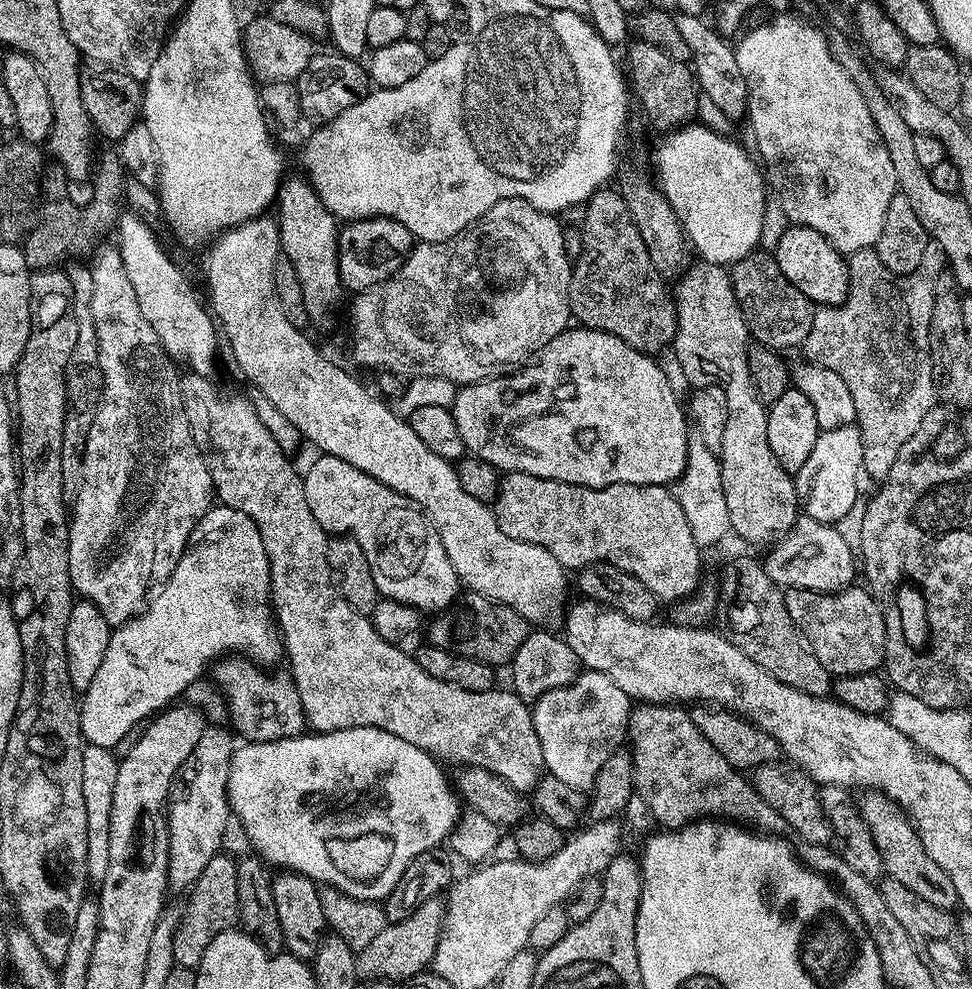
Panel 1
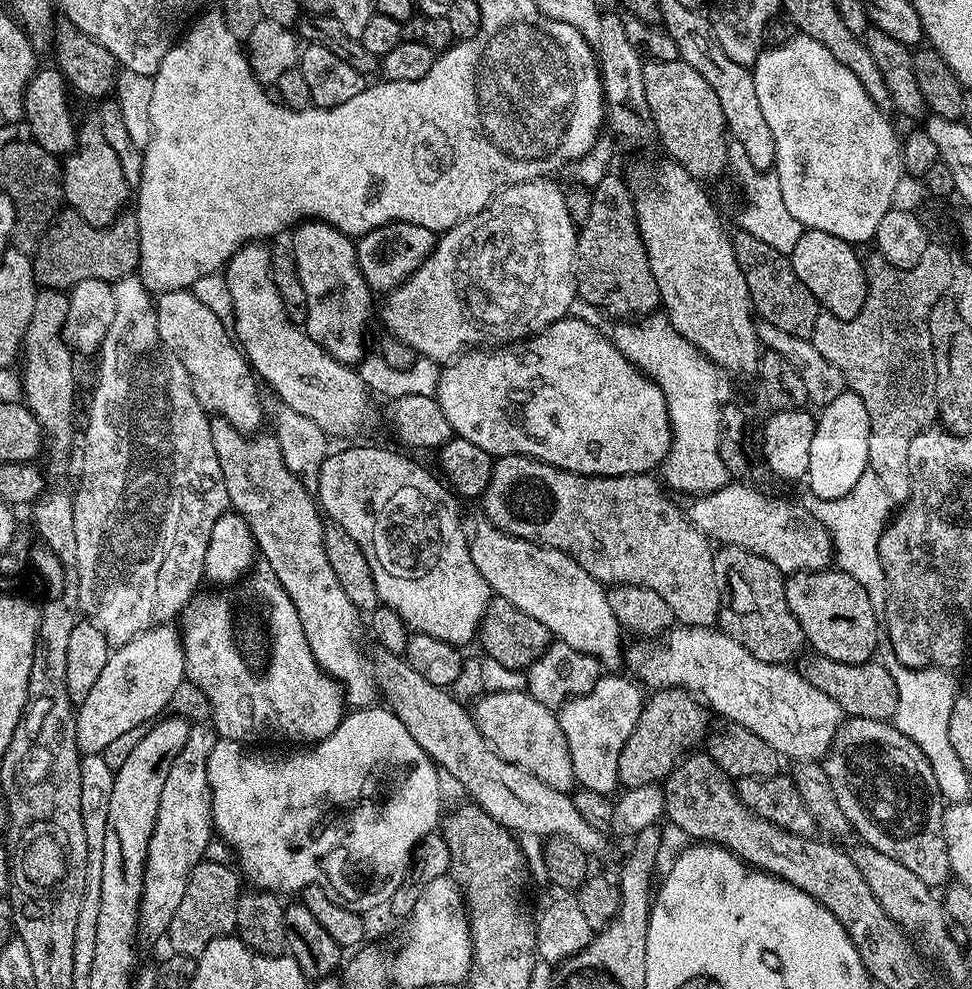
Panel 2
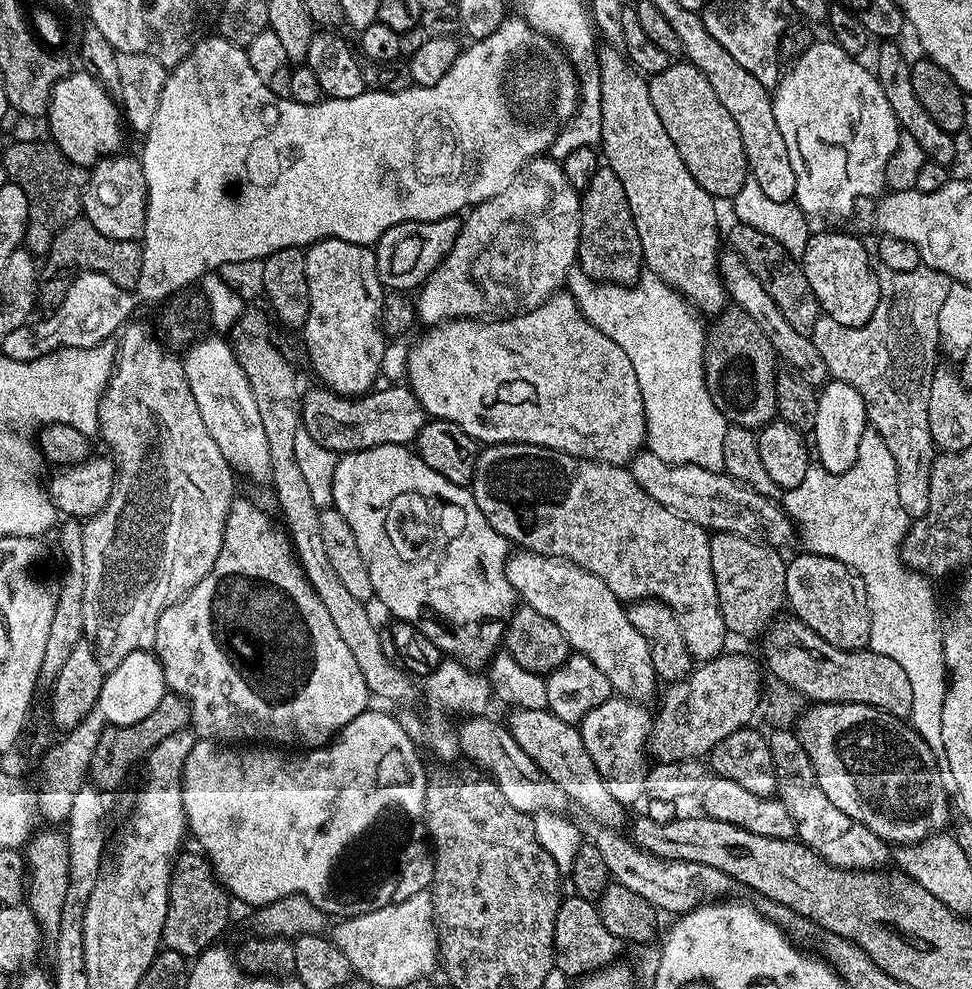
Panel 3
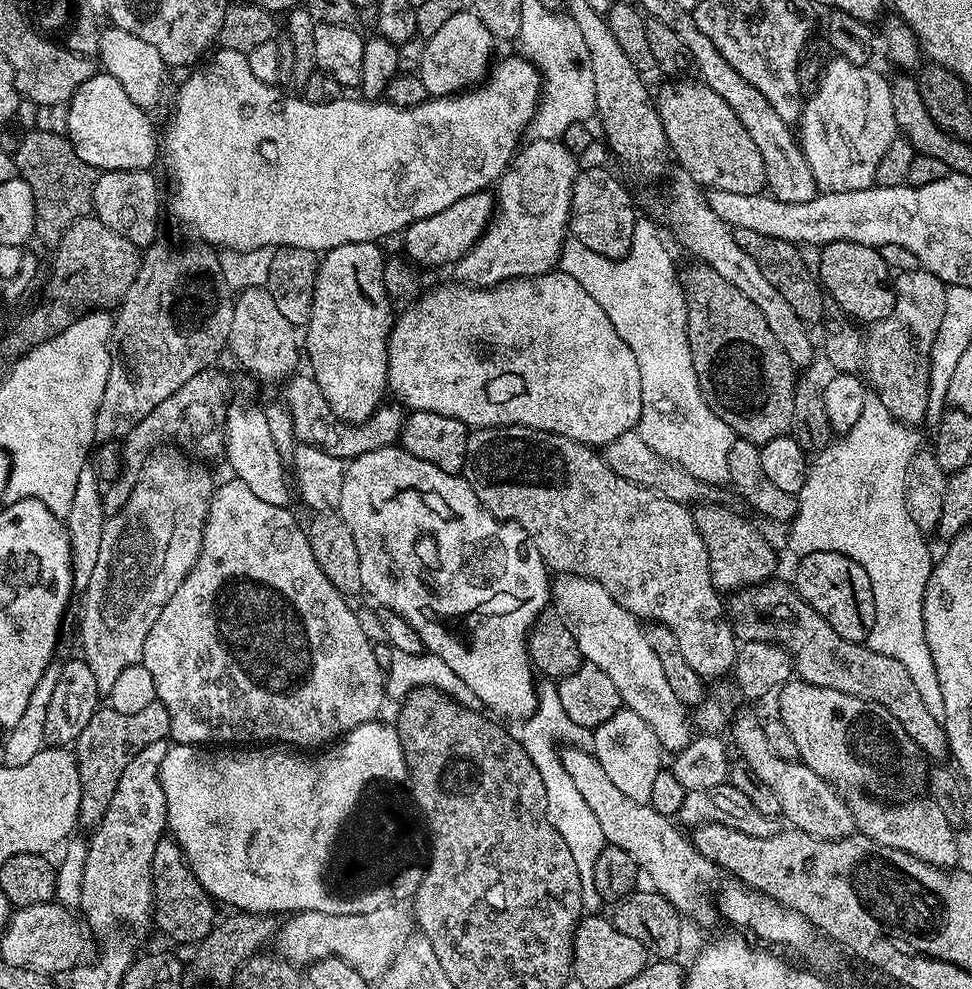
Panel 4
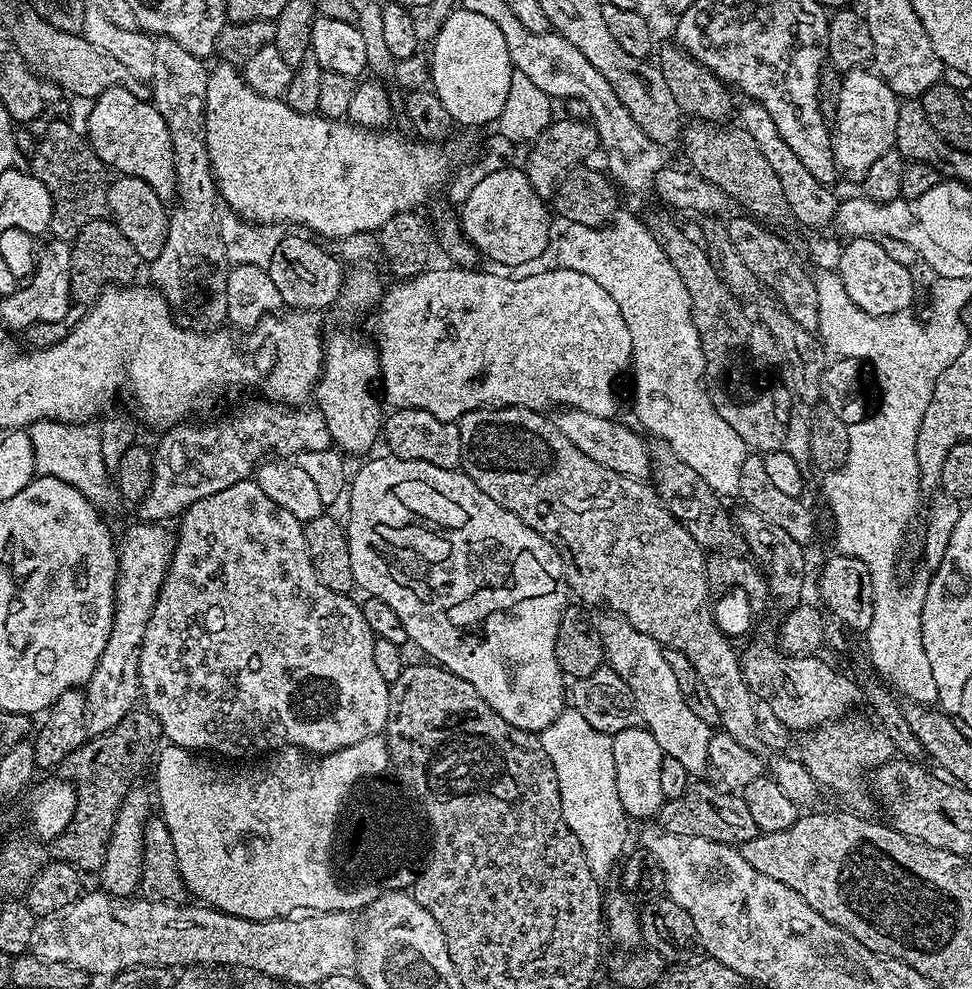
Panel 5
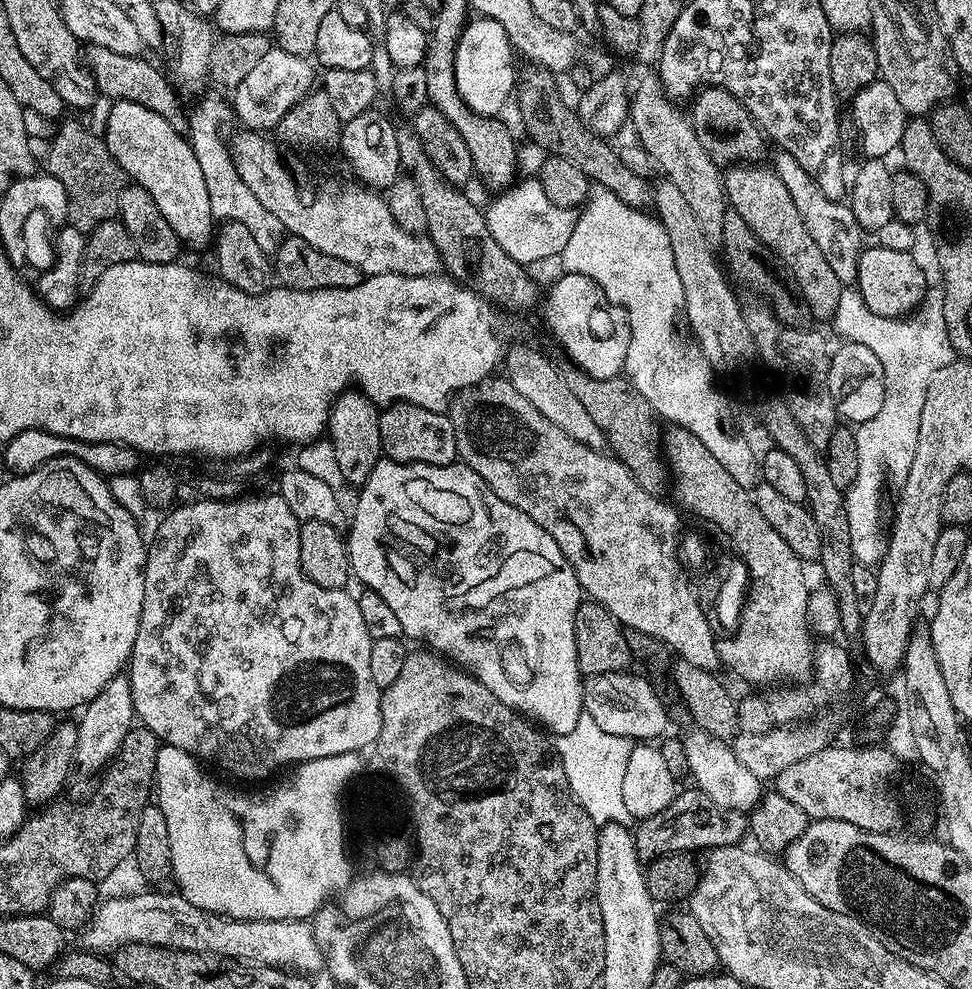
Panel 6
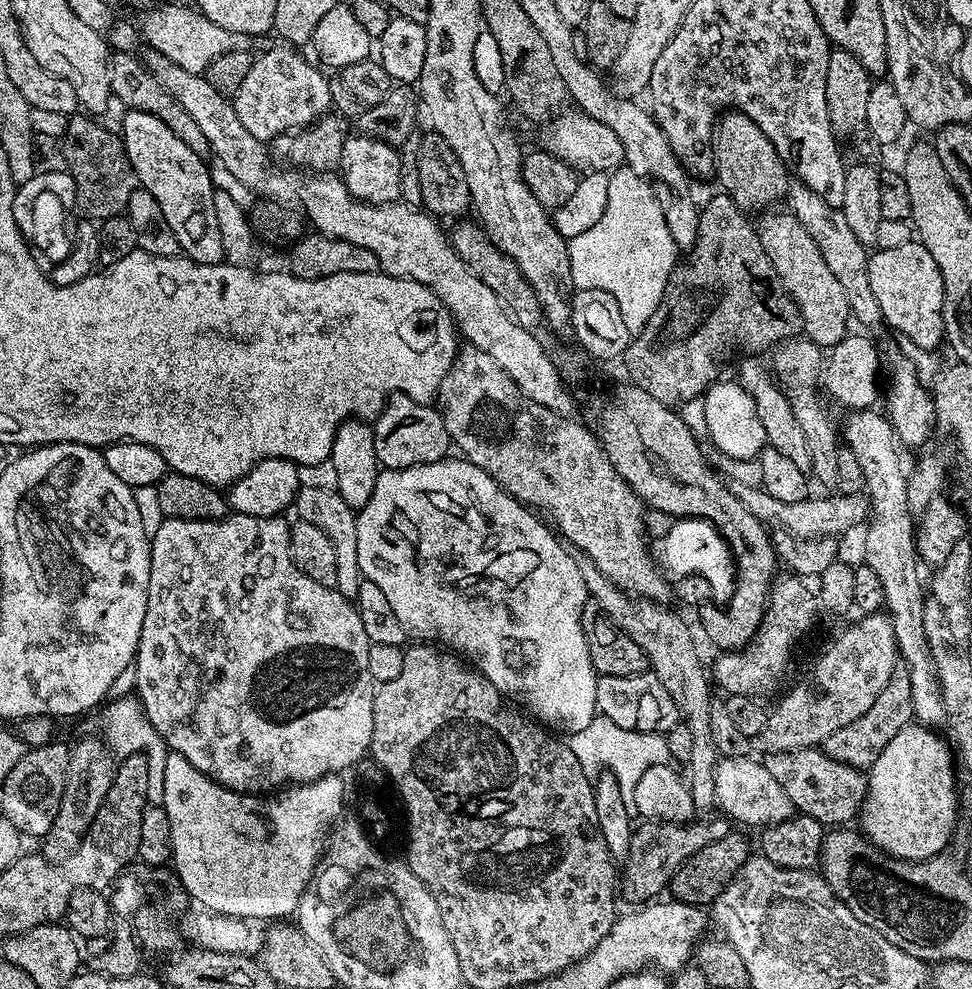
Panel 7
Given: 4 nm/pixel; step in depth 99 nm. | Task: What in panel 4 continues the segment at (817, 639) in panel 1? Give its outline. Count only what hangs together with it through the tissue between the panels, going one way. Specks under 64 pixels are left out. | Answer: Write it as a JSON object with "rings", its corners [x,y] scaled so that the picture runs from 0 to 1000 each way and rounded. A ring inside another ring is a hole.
{"rings":[[[838,558],[832,562],[822,563],[823,571],[819,574],[817,594],[822,603],[831,610],[866,645],[882,649],[892,648],[895,637],[901,628],[899,617],[899,597],[895,593],[895,584],[891,584],[891,576],[883,572],[874,564],[861,558]]]}

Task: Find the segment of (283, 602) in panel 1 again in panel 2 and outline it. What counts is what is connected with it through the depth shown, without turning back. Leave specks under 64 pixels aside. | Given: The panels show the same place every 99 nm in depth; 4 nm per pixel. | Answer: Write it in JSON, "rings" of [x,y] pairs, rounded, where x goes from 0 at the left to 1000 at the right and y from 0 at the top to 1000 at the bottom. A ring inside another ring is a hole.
{"rings":[[[225,423],[219,424],[217,430],[220,455],[224,459],[224,471],[228,471],[228,483],[233,487],[236,511],[241,515],[242,521],[249,523],[257,532],[259,544],[263,548],[271,569],[276,570],[278,576],[282,576],[282,584],[286,584],[290,597],[294,597],[294,601],[298,603],[302,617],[307,617],[307,625],[311,629],[315,649],[327,673],[352,693],[352,704],[359,717],[384,715],[389,708],[389,699],[380,674],[380,664],[377,659],[374,663],[373,657],[370,656],[372,623],[360,609],[360,605],[356,605],[356,597],[348,593],[348,584],[344,584],[344,576],[340,576],[340,568],[335,564],[333,555],[335,530],[327,517],[322,498],[313,492],[308,482],[295,474],[283,440],[252,439]],[[542,698],[504,700],[489,709],[488,727],[498,747],[520,770],[540,777],[549,787],[575,801],[584,801],[593,793],[586,770],[586,758],[569,717],[558,714]]]}

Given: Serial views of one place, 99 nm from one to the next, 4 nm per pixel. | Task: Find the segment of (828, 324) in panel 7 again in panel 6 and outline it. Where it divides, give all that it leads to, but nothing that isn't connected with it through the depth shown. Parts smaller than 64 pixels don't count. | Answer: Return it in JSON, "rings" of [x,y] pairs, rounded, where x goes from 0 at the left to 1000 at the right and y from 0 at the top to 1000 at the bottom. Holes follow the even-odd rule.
{"rings":[[[762,164],[744,175],[748,209],[763,219],[794,259],[802,259],[803,265],[815,278],[814,286],[818,294],[825,300],[826,306],[831,308],[836,321],[841,325],[855,325],[866,290],[862,277],[854,273],[846,253],[842,253],[837,241],[833,241],[833,233],[829,233],[798,171],[793,168],[785,170],[786,168],[782,164]]]}

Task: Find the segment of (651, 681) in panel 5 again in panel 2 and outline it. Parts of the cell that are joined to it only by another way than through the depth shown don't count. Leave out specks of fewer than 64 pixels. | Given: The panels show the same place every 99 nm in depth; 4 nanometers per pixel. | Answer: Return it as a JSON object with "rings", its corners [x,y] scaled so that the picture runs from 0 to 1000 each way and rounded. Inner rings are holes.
{"rings":[[[501,524],[493,525],[479,538],[481,559],[492,580],[500,584],[503,596],[545,621],[545,625],[553,625],[575,650],[610,663],[622,676],[637,676],[634,674],[640,671],[640,636],[636,625],[632,625],[632,617],[628,617],[622,592],[599,576],[581,558],[534,546],[514,537]]]}

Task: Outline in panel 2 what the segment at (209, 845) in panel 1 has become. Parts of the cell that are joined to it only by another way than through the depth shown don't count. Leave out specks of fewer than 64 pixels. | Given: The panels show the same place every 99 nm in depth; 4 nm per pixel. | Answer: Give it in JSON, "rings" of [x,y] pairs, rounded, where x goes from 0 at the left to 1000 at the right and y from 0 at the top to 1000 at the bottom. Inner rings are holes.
{"rings":[[[202,730],[194,735],[193,745],[183,758],[183,764],[171,783],[167,807],[163,811],[162,827],[152,852],[152,867],[148,873],[148,899],[144,905],[143,937],[152,946],[168,947],[175,936],[175,928],[187,913],[191,892],[200,876],[211,869],[214,852],[220,849],[218,836],[218,800],[214,795],[214,767],[223,750],[221,736],[214,730]]]}

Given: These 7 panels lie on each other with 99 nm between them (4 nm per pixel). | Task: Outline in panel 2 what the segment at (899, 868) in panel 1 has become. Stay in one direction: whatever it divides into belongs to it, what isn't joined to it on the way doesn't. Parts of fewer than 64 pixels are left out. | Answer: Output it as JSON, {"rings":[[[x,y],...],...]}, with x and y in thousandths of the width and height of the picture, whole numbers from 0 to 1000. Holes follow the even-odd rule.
{"rings":[[[874,724],[864,733],[846,771],[850,787],[854,787],[854,795],[858,795],[858,807],[862,807],[866,823],[870,823],[870,827],[877,832],[878,842],[882,846],[885,844],[892,856],[912,863],[912,868],[920,868],[920,872],[926,872],[928,876],[932,876],[932,880],[936,880],[957,896],[976,893],[969,806],[963,799],[961,779],[944,753],[936,750],[936,746],[932,746],[932,742],[928,742],[915,729]]]}

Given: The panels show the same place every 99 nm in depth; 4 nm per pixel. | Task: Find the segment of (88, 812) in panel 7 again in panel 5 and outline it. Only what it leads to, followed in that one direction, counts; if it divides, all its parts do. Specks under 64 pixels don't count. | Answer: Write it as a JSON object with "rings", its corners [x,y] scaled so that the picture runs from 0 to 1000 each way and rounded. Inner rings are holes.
{"rings":[[[139,528],[121,546],[121,573],[119,575],[119,616],[113,633],[113,645],[109,645],[109,657],[97,673],[97,681],[88,693],[88,734],[92,741],[102,742],[117,738],[130,722],[141,715],[144,703],[144,658],[154,621],[163,609],[163,601],[169,592],[181,543],[165,528]]]}

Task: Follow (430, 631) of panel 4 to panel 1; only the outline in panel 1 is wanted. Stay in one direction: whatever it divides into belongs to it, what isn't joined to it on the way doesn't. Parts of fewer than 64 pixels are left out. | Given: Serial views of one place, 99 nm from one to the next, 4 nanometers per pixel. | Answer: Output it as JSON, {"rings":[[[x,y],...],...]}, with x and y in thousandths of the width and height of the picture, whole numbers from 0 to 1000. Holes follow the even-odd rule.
{"rings":[[[336,459],[326,462],[318,471],[317,478],[314,476],[311,481],[319,520],[327,524],[327,532],[331,532],[334,538],[357,540],[368,548],[368,552],[372,552],[372,560],[377,560],[377,568],[381,568],[392,604],[421,611],[432,621],[452,621],[466,614],[474,602],[475,592],[467,572],[463,572],[463,564],[459,564],[453,542],[440,523],[419,502],[389,488],[381,479],[360,471],[360,467],[352,467],[352,463]]]}

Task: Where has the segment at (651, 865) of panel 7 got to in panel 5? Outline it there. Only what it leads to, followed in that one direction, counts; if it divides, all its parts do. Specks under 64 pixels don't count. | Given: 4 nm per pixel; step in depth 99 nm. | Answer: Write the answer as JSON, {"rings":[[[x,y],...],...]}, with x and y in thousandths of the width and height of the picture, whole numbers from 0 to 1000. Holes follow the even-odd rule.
{"rings":[[[713,792],[708,801],[697,809],[688,809],[677,822],[677,833],[689,843],[710,843],[718,847],[734,849],[740,853],[760,855],[783,844],[780,831],[772,823],[764,804],[750,803],[748,800],[731,797],[728,793]]]}

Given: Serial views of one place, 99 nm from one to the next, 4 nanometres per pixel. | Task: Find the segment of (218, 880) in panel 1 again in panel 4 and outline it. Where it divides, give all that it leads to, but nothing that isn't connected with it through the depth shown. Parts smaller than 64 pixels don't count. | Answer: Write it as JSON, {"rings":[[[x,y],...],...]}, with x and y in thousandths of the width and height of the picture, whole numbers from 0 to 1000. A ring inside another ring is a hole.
{"rings":[[[176,847],[167,848],[163,851],[163,855],[158,855],[156,912],[159,937],[162,939],[165,937],[181,954],[205,956],[224,933],[223,911],[210,899],[208,892],[204,892],[200,880],[189,867],[189,861]]]}

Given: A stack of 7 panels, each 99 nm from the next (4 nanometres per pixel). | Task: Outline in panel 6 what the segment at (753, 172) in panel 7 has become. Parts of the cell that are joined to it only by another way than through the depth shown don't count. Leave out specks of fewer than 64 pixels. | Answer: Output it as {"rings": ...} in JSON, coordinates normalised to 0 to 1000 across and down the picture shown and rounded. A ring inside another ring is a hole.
{"rings":[[[725,87],[711,98],[711,105],[710,120],[714,134],[736,166],[756,168],[762,164],[782,164],[787,161],[788,139],[782,126],[767,111],[767,107],[763,107],[763,103],[755,99],[755,95],[742,89]]]}

